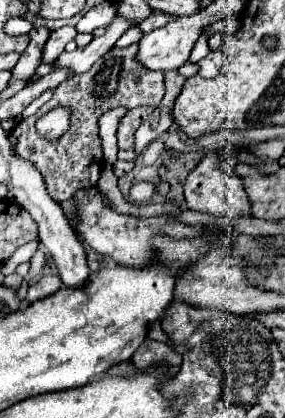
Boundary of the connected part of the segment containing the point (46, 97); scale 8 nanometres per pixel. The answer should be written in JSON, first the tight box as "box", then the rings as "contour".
{"box":[16,89,54,122],"contour":[[[49,89],[45,91],[39,98],[34,100],[30,105],[28,105],[23,112],[20,114],[20,116],[16,117],[16,121],[20,122],[20,120],[23,120],[24,118],[27,118],[28,116],[32,116],[36,114],[36,112],[46,103],[48,102],[54,93],[54,89]]]}

